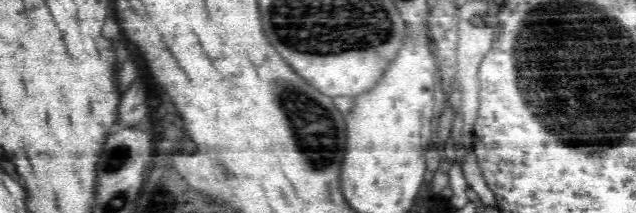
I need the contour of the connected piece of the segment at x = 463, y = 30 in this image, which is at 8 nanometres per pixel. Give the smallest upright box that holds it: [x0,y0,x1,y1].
[457,21,495,137]

